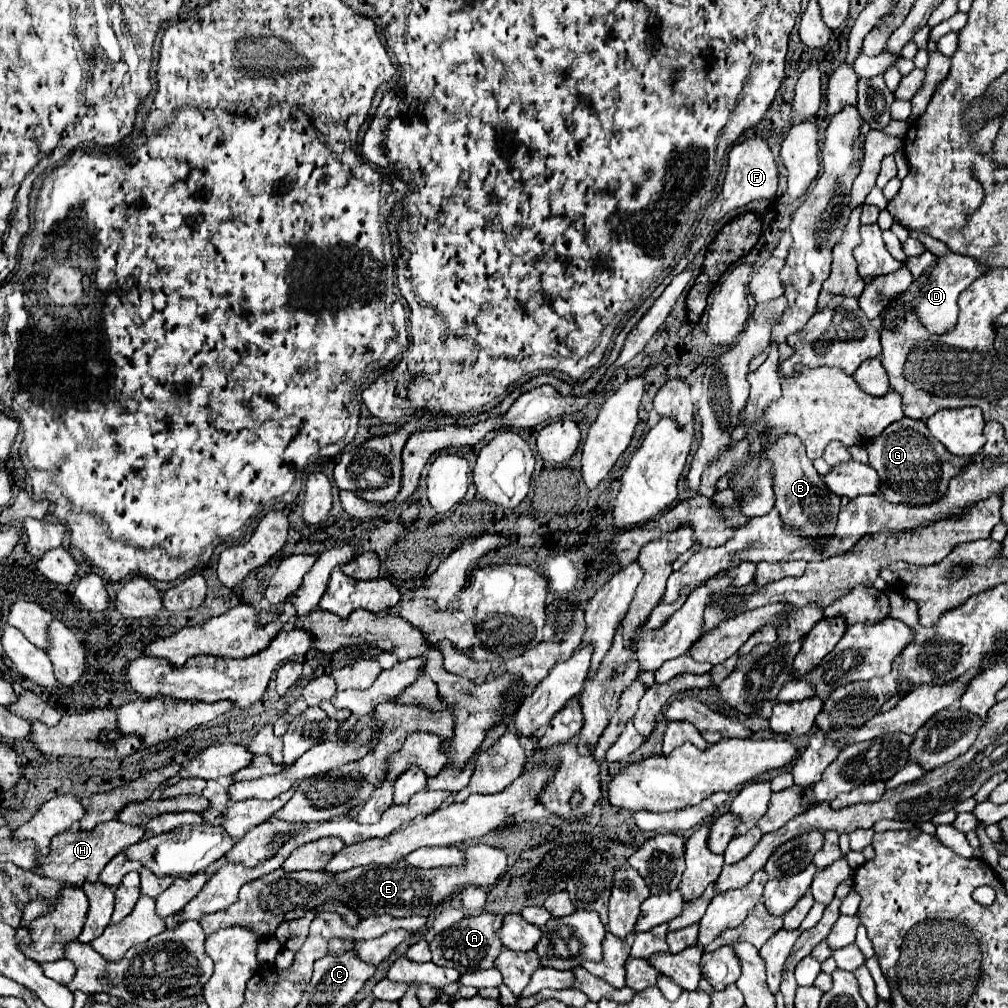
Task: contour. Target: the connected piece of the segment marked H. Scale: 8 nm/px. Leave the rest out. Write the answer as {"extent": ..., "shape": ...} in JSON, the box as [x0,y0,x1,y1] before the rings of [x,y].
{"extent":[39,820,145,886],"shape":[[[109,820],[101,826],[95,826],[93,830],[65,830],[57,838],[53,838],[51,852],[39,858],[39,866],[43,868],[47,878],[61,880],[69,886],[81,886],[85,880],[95,882],[99,880],[101,870],[113,856],[117,856],[121,850],[141,840],[143,830],[145,826],[131,826],[119,820]]]}

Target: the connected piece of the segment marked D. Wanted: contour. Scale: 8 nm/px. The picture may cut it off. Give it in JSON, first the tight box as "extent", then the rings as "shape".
{"extent":[897,252,989,332],"shape":[[[949,252],[947,256],[939,256],[939,266],[935,270],[923,272],[923,276],[919,276],[913,282],[913,286],[897,298],[897,304],[915,308],[917,316],[919,316],[919,322],[925,324],[927,330],[931,330],[931,332],[947,332],[957,322],[957,312],[959,312],[957,298],[959,298],[959,294],[969,284],[973,284],[977,278],[981,278],[983,274],[987,274],[987,270],[989,268],[985,264],[977,262],[975,258]]]}

